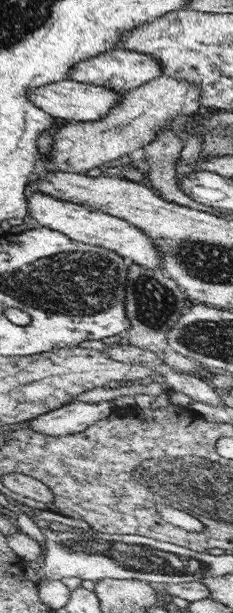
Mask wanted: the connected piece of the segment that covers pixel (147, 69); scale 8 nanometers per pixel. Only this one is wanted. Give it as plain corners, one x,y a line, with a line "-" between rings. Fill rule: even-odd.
113,49
82,62
78,61
78,64
75,64
74,68
71,68
71,71
67,74
67,79
103,86
116,92
125,92
160,75
161,66
156,64
156,60
152,56
130,52
130,50

